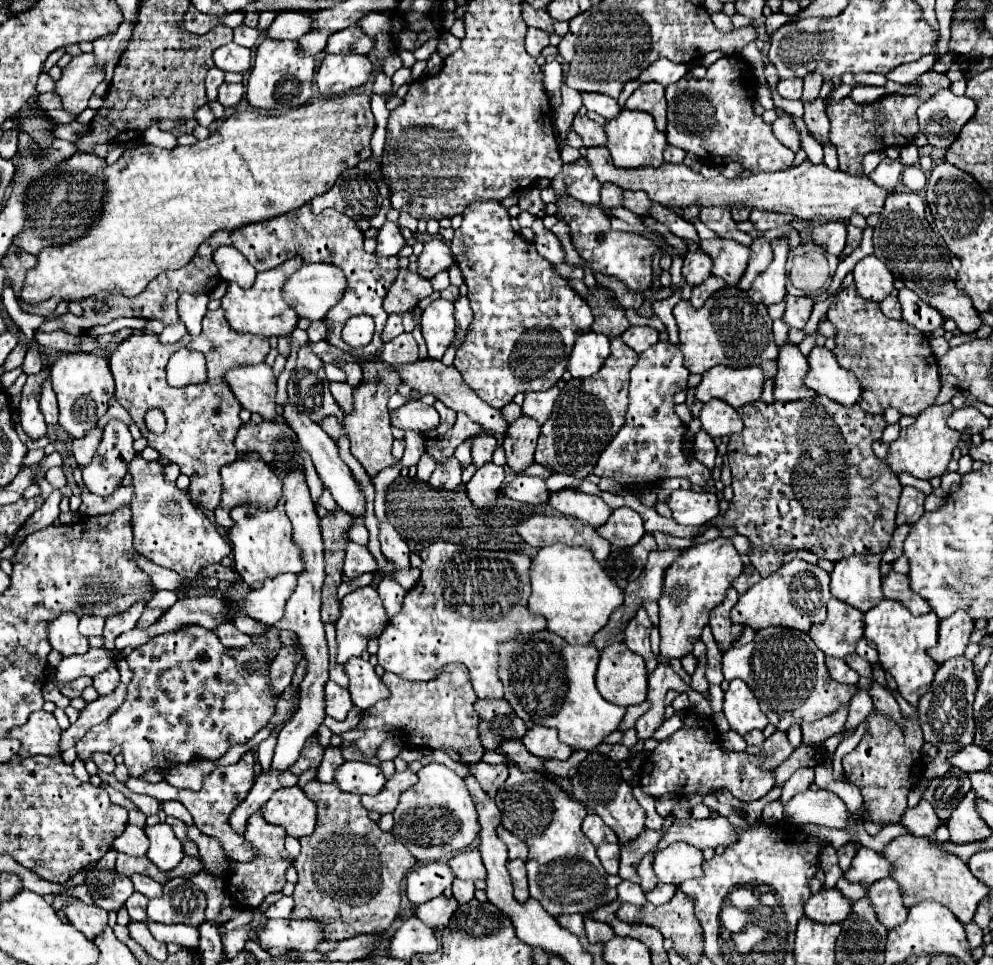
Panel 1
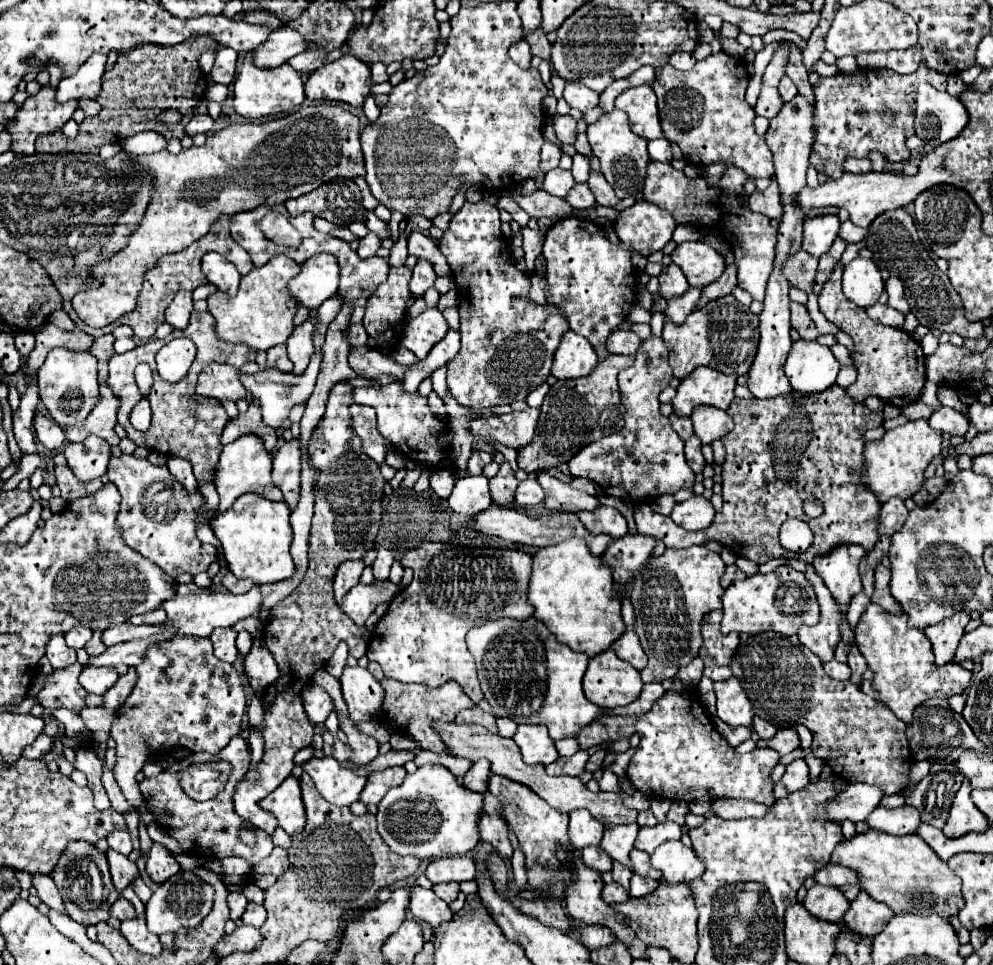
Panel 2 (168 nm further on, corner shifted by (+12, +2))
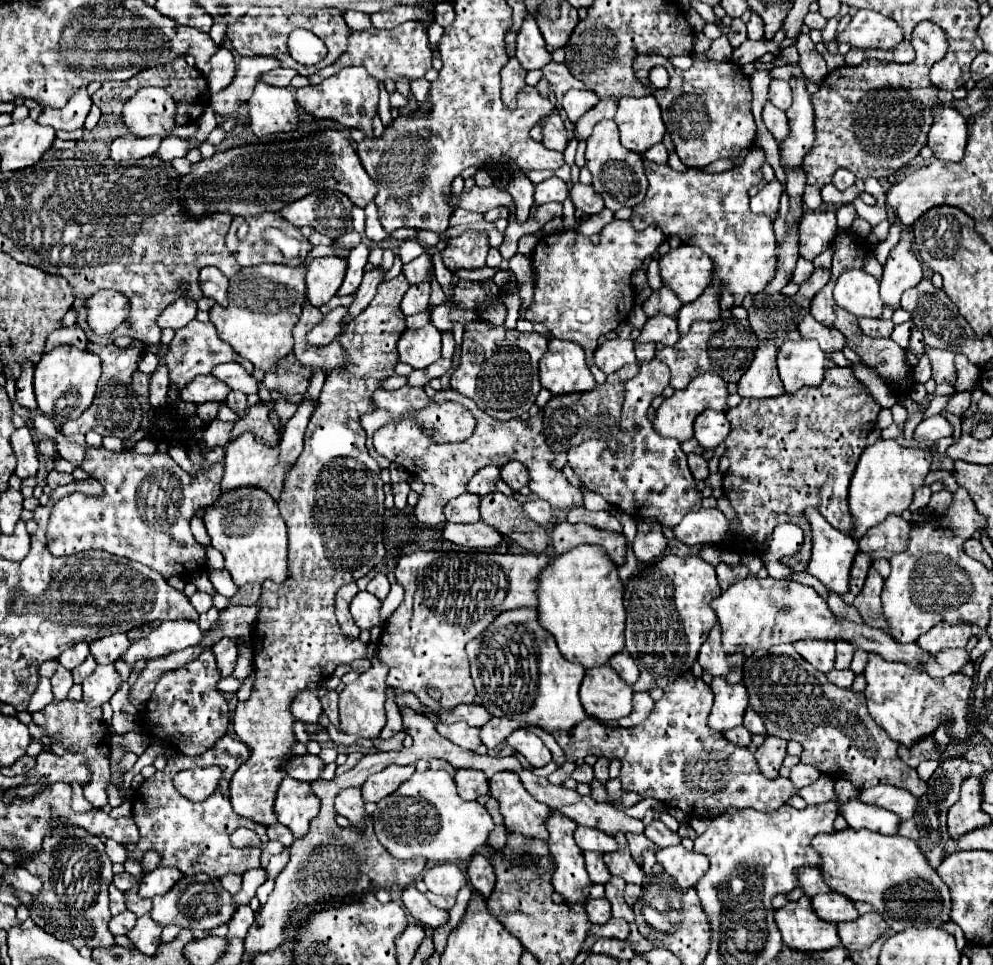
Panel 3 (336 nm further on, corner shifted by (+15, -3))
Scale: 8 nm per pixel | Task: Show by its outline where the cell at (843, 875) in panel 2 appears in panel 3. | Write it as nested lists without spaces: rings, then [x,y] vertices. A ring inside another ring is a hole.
[[[801,867],[801,871],[797,871],[797,877],[799,877],[799,885],[803,887],[805,895],[809,895],[809,897],[813,897],[817,893],[831,893],[833,891],[825,883],[819,867]]]

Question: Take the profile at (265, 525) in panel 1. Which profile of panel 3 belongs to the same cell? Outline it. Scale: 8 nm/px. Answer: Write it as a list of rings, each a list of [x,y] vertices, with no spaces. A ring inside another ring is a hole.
[[[255,487],[223,493],[217,503],[203,513],[203,523],[211,545],[223,553],[225,569],[231,573],[237,587],[263,583],[265,579],[275,583],[287,581],[287,527],[271,495]]]

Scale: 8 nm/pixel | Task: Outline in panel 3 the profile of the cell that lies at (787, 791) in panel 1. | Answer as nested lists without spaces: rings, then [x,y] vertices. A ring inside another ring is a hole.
[[[799,763],[799,765],[791,767],[789,779],[791,779],[791,783],[795,785],[795,789],[801,789],[801,787],[813,783],[819,775],[821,775],[821,773],[819,773],[817,769],[813,769],[811,765],[803,765],[803,763]]]

